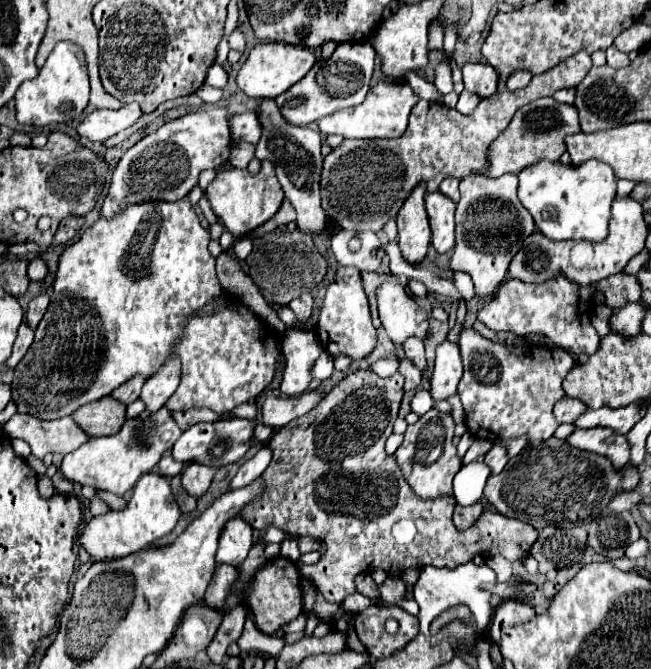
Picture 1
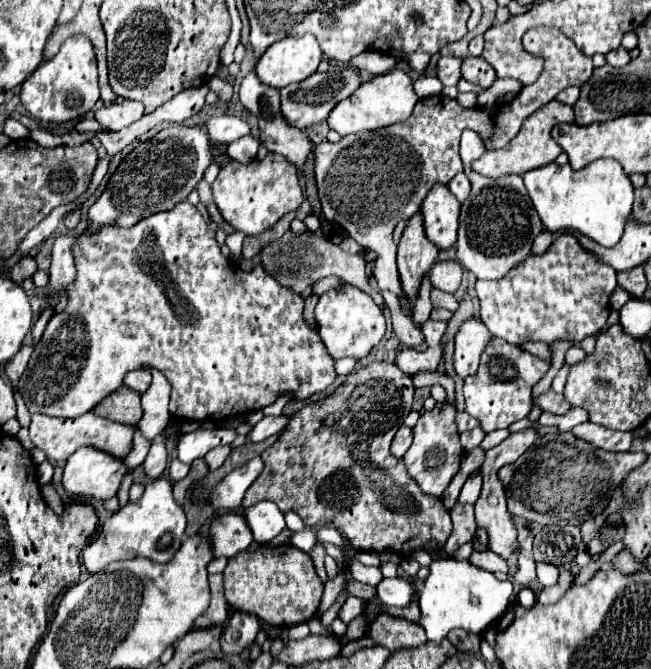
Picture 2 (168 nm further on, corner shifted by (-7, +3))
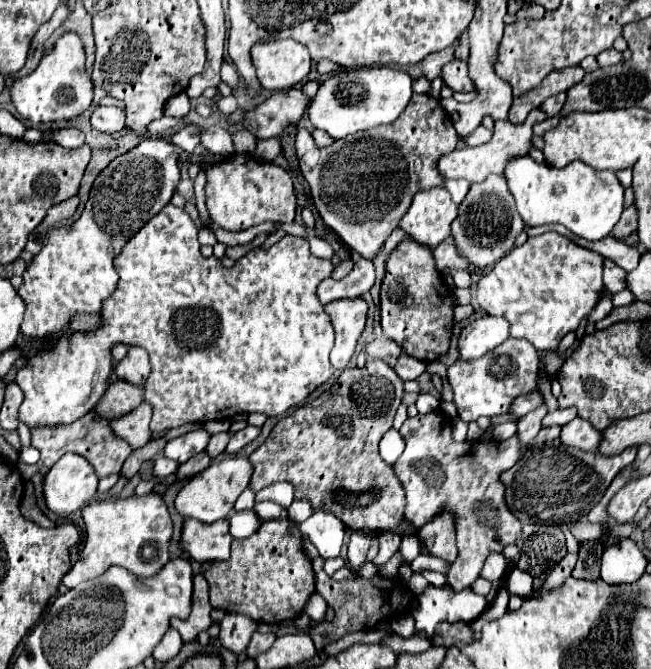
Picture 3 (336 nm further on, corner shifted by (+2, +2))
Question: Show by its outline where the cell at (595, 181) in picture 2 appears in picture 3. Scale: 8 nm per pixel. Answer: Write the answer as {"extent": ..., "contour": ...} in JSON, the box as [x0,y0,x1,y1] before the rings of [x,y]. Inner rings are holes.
{"extent":[505,155,625,241],"contour":[[[525,155],[509,161],[505,179],[527,227],[559,223],[583,239],[599,241],[613,231],[623,213],[625,189],[617,179],[617,171],[597,171],[581,161],[573,161],[563,169],[553,169]]]}

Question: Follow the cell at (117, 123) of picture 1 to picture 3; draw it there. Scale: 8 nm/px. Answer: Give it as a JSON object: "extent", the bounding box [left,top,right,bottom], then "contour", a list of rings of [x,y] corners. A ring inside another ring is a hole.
{"extent":[91,107,125,133],"contour":[[[97,107],[91,115],[91,125],[101,133],[121,131],[125,127],[125,107]]]}

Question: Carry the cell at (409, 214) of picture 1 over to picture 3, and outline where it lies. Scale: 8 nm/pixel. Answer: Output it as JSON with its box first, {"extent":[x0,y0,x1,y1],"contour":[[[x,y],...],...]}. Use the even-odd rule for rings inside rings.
{"extent":[381,237,455,363],"contour":[[[405,237],[389,255],[387,259],[387,273],[381,285],[381,327],[387,337],[397,341],[405,353],[431,363],[439,359],[443,353],[447,353],[451,331],[449,325],[453,323],[453,309],[455,309],[455,293],[443,283],[441,273],[435,269],[435,259],[431,249],[421,247],[421,243],[413,241],[411,237]]]}

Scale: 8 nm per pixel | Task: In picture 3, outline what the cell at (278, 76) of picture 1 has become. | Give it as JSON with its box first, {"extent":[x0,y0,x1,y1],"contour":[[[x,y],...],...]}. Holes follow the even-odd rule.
{"extent":[251,39,311,89],"contour":[[[293,39],[259,43],[251,51],[257,77],[265,89],[291,89],[305,81],[311,69],[309,51]]]}

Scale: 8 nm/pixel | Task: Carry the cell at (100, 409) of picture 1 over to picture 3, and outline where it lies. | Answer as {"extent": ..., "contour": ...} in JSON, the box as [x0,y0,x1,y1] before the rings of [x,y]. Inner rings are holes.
{"extent":[95,381,143,419],"contour":[[[113,381],[107,393],[101,397],[101,403],[97,403],[95,413],[103,419],[119,419],[131,413],[141,401],[143,401],[141,387],[133,387],[131,383],[125,381]]]}

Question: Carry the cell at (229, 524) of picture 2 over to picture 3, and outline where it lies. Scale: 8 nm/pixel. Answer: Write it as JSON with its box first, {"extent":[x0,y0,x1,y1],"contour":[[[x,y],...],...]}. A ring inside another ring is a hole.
{"extent":[181,519,231,563],"contour":[[[185,519],[181,545],[189,553],[191,559],[197,563],[203,561],[221,561],[229,557],[231,547],[231,533],[229,533],[229,521],[221,519],[215,523],[203,523],[199,519]]]}

